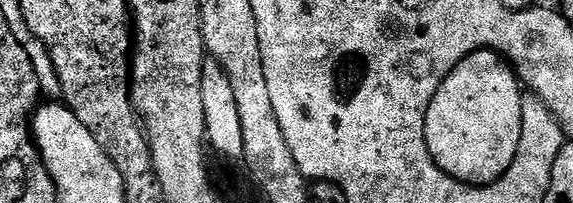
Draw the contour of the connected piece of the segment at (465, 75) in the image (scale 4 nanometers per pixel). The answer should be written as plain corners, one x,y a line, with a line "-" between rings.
474,52
444,78
428,106
424,138
440,170
462,184
491,184
512,166
520,146
523,85
497,52

